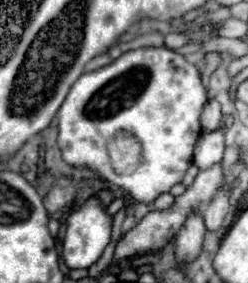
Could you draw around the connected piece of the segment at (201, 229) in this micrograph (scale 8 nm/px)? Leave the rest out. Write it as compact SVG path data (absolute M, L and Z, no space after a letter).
M201 211L191 213L191 217L187 217L187 221L183 223L183 229L179 229L177 239L175 239L177 261L191 261L199 255L205 231L207 229L205 229L203 217L201 217Z

